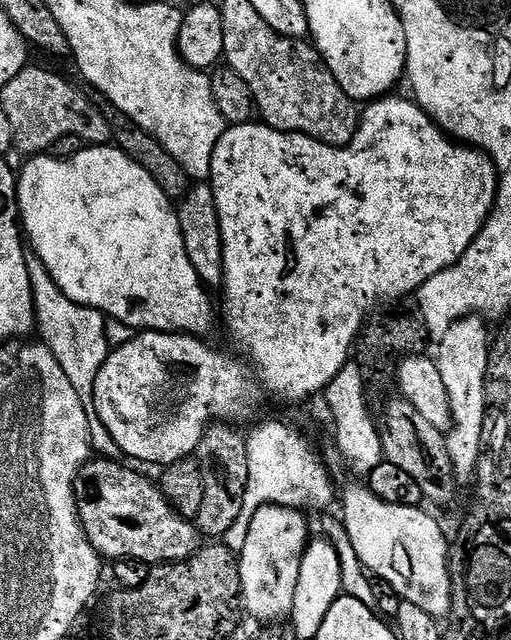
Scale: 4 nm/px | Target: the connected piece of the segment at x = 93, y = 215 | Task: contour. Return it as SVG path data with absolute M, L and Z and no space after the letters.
M110 143L83 146L76 156L68 160L58 160L55 154L35 154L22 169L17 172L17 199L19 201L19 218L26 243L30 251L47 268L47 273L53 278L65 295L73 302L83 304L87 308L95 308L112 321L120 320L123 324L135 328L131 330L150 330L153 332L185 332L188 334L207 334L211 328L211 319L216 319L217 312L211 309L211 300L207 297L208 289L202 278L193 270L193 262L189 262L189 254L185 250L185 238L181 234L179 214L172 197L151 177L149 170L139 164L122 147L111 148Z

